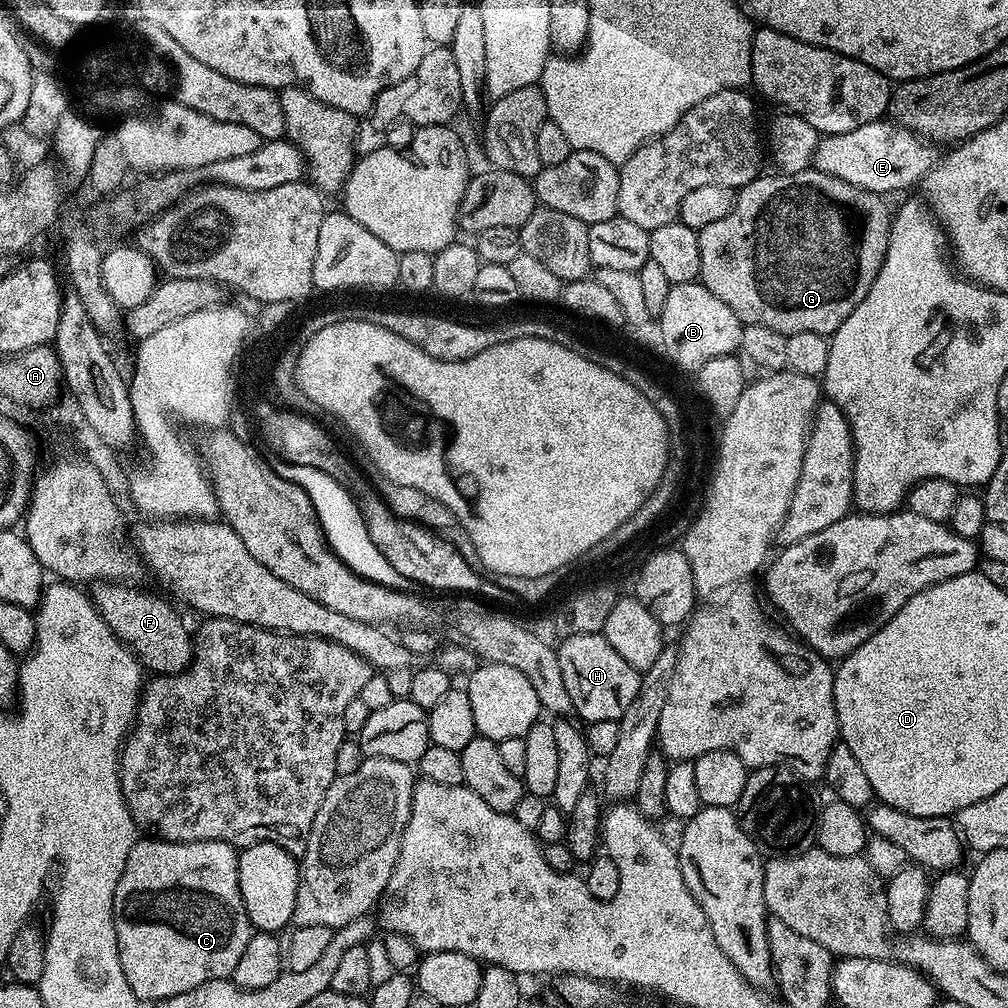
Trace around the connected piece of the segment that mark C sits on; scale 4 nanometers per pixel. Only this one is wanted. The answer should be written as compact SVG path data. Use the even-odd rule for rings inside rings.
M159 838L147 839L137 839L136 845L130 850L130 858L126 858L126 870L122 870L118 890L114 890L114 934L118 938L118 958L122 958L122 970L126 974L126 982L130 982L130 990L134 990L137 1000L141 1002L155 1002L174 998L176 994L186 994L186 990L194 990L194 986L202 986L206 982L229 979L234 966L238 966L238 958L242 958L242 953L246 951L246 942L250 942L254 929L238 882L240 852L237 849L221 840L174 842Z

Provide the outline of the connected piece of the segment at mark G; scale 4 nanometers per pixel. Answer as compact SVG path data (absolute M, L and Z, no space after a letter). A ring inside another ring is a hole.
M805 170L790 174L777 174L767 176L761 174L755 180L736 192L736 201L726 214L726 218L718 218L718 222L710 222L710 226L699 229L700 233L700 275L699 283L710 294L714 294L716 300L721 300L725 308L732 311L732 315L740 319L741 325L757 324L758 326L770 326L770 330L778 330L783 336L790 334L802 334L802 330L810 330L810 334L822 334L831 337L832 333L850 318L854 306L866 298L866 290L874 286L874 278L878 278L878 270L882 270L886 250L888 249L888 235L892 233L893 213L888 212L888 204L883 195L870 190L862 190L858 186L850 186L850 182L842 182L842 178L834 178L830 174L822 174L815 170Z

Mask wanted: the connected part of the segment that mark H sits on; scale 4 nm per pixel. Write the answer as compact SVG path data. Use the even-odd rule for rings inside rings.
M603 632L565 636L559 643L556 653L573 713L577 717L580 715L588 724L620 720L630 702L634 702L634 694L638 694L641 673L636 672L630 662L625 662L614 651L614 646L606 642Z

